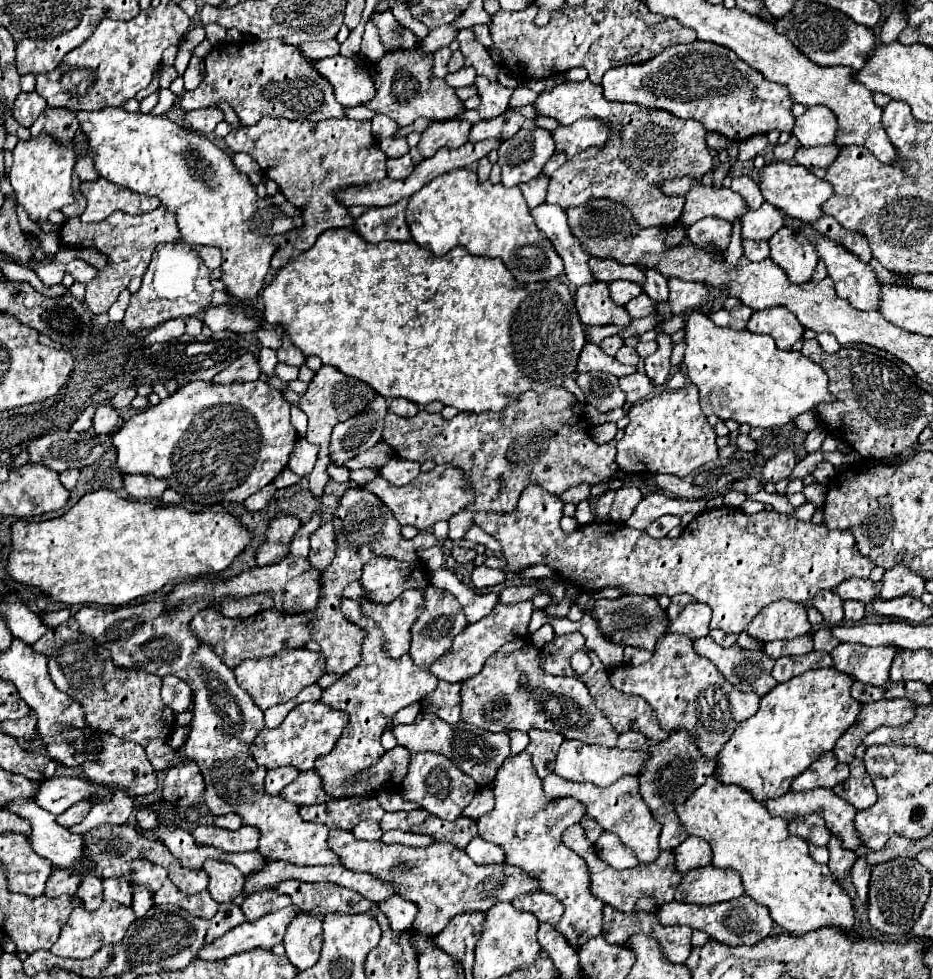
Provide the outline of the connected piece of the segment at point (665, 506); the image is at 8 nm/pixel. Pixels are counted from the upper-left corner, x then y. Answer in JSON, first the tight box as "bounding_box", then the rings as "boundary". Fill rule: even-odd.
{"bounding_box":[625,492,705,530],"boundary":[[[649,492],[637,504],[631,518],[625,522],[631,528],[645,530],[651,522],[661,518],[663,514],[683,516],[687,512],[701,514],[705,510],[705,500],[685,500],[685,498],[669,498],[663,492]]]}

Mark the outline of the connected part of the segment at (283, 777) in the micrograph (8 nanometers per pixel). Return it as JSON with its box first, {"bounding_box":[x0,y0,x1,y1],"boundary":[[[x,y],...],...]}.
{"bounding_box":[265,766,299,796],"boundary":[[[291,766],[271,770],[271,772],[267,772],[267,778],[265,778],[265,792],[277,796],[277,794],[279,794],[287,784],[291,784],[297,776],[299,776],[299,770],[291,768]]]}

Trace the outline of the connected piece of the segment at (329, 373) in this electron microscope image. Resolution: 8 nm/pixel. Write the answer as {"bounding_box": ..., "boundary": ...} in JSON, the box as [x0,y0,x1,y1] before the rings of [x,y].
{"bounding_box":[282,366,377,494],"boundary":[[[323,366],[323,368],[315,374],[315,378],[311,380],[311,384],[309,384],[305,396],[299,398],[297,393],[291,390],[283,391],[282,396],[290,404],[297,404],[297,406],[309,416],[307,440],[309,440],[311,444],[317,444],[320,449],[315,468],[313,468],[307,478],[309,478],[309,488],[311,488],[311,492],[313,492],[313,494],[323,494],[323,488],[325,488],[325,484],[327,484],[327,480],[329,480],[329,474],[327,474],[327,466],[329,466],[330,463],[329,434],[331,434],[331,430],[333,430],[333,426],[335,426],[335,420],[337,420],[337,422],[349,420],[351,416],[355,416],[355,414],[353,414],[355,410],[365,410],[365,406],[367,406],[371,400],[375,400],[377,392],[375,392],[371,386],[367,386],[365,382],[359,382],[359,380],[355,380],[355,378],[351,378],[351,376],[345,376],[343,372],[339,372],[339,370],[333,368],[333,366]]]}

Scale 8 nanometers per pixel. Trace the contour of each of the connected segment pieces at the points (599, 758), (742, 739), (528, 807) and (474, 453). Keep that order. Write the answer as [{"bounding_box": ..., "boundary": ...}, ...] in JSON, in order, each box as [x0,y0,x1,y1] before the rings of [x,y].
[{"bounding_box":[555,740,649,786],"boundary":[[[563,740],[557,760],[555,760],[555,774],[573,780],[573,782],[591,782],[597,786],[609,786],[617,782],[617,778],[627,774],[639,774],[645,760],[649,760],[649,752],[645,750],[619,750],[619,748],[605,748],[605,746],[589,746],[581,744],[579,740]]]},{"bounding_box":[717,668,861,802],"boundary":[[[819,668],[819,670],[803,672],[801,676],[795,676],[783,684],[777,684],[771,692],[767,692],[761,698],[761,706],[757,714],[741,722],[735,728],[731,740],[721,748],[717,760],[717,778],[723,780],[723,784],[737,784],[745,788],[759,802],[789,792],[791,782],[799,774],[803,774],[821,754],[833,750],[837,738],[855,722],[861,704],[851,698],[853,682],[855,680],[851,676],[837,672],[835,668]]]},{"bounding_box":[477,752,605,948],"boundary":[[[527,752],[503,762],[493,780],[493,794],[495,808],[477,820],[479,836],[487,842],[499,844],[505,850],[507,864],[519,866],[531,878],[537,878],[541,892],[557,896],[565,912],[555,930],[561,932],[573,948],[581,948],[589,938],[601,934],[605,906],[591,894],[591,874],[585,860],[561,842],[563,830],[583,818],[583,806],[573,798],[547,800],[541,788],[541,778],[537,776]]]},{"bounding_box":[383,388,617,540],"boundary":[[[549,388],[549,392],[523,392],[519,398],[509,398],[501,412],[457,414],[453,420],[443,420],[441,414],[419,412],[413,418],[401,418],[393,412],[385,416],[383,440],[393,446],[403,460],[435,460],[437,464],[451,462],[459,466],[475,490],[475,504],[455,514],[449,520],[449,540],[461,540],[473,524],[475,512],[513,512],[523,488],[531,482],[547,488],[549,494],[561,496],[577,484],[599,484],[617,472],[617,442],[593,444],[585,430],[585,418],[573,414],[575,396],[565,388]]]}]

